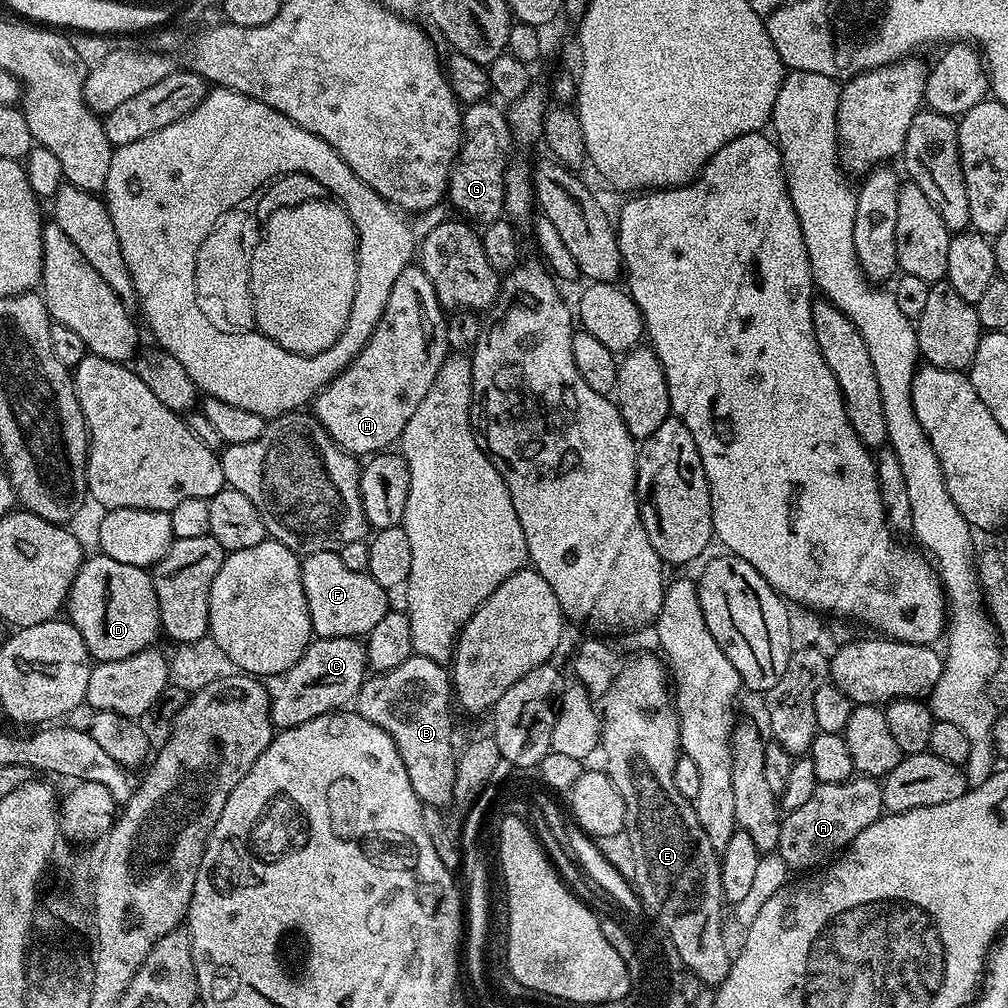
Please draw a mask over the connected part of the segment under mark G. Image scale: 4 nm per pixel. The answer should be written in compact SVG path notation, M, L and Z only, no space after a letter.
M488 100L465 107L461 117L460 150L448 177L447 197L467 219L489 224L504 211L504 171L508 165L508 150L512 147L511 132L505 111Z

